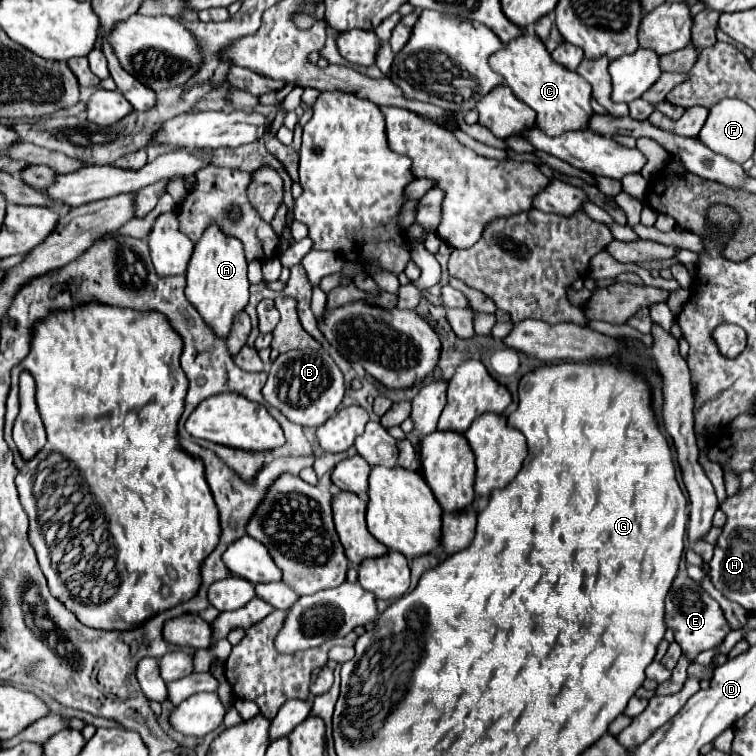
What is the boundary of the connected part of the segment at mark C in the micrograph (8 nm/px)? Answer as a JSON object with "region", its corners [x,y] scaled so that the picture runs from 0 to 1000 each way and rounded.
{"region":[[[692,37],[684,50],[665,61],[665,66],[649,71],[647,85],[655,95],[665,101],[668,111],[679,119],[679,124],[710,148],[710,167],[721,177],[734,180],[750,172],[774,169],[784,148],[779,138],[782,114],[763,95],[734,82],[721,56],[705,40]]]}

